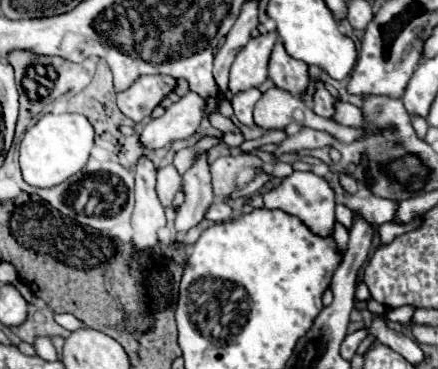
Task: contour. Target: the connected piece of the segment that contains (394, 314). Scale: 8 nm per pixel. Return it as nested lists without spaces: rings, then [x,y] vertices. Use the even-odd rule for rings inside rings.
[[[402,306],[396,309],[388,309],[385,312],[385,318],[389,318],[393,322],[398,322],[399,324],[407,324],[409,320],[411,320],[413,316],[413,312],[415,312],[416,308],[413,306]],[[407,320],[407,322],[405,322]]]

